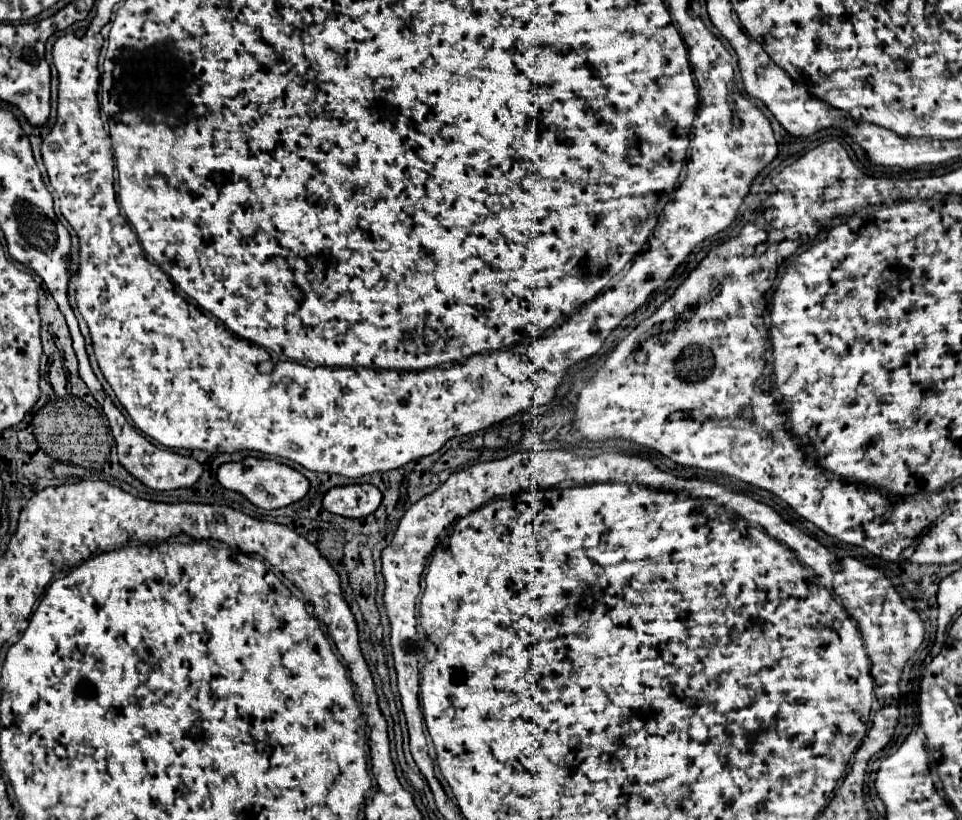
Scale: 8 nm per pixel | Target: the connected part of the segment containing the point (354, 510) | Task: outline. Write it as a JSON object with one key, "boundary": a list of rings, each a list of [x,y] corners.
{"boundary":[[[345,485],[333,487],[323,497],[323,507],[341,517],[367,517],[375,513],[381,503],[381,491],[373,485]]]}

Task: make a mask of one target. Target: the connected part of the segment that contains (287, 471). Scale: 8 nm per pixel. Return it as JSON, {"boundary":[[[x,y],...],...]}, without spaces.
{"boundary":[[[247,457],[243,461],[231,461],[231,463],[223,463],[217,469],[217,481],[231,491],[241,493],[245,499],[249,499],[253,505],[261,507],[261,509],[281,509],[287,507],[299,499],[305,497],[305,493],[309,491],[309,481],[295,469],[271,461],[271,459],[255,459],[255,457]]]}

